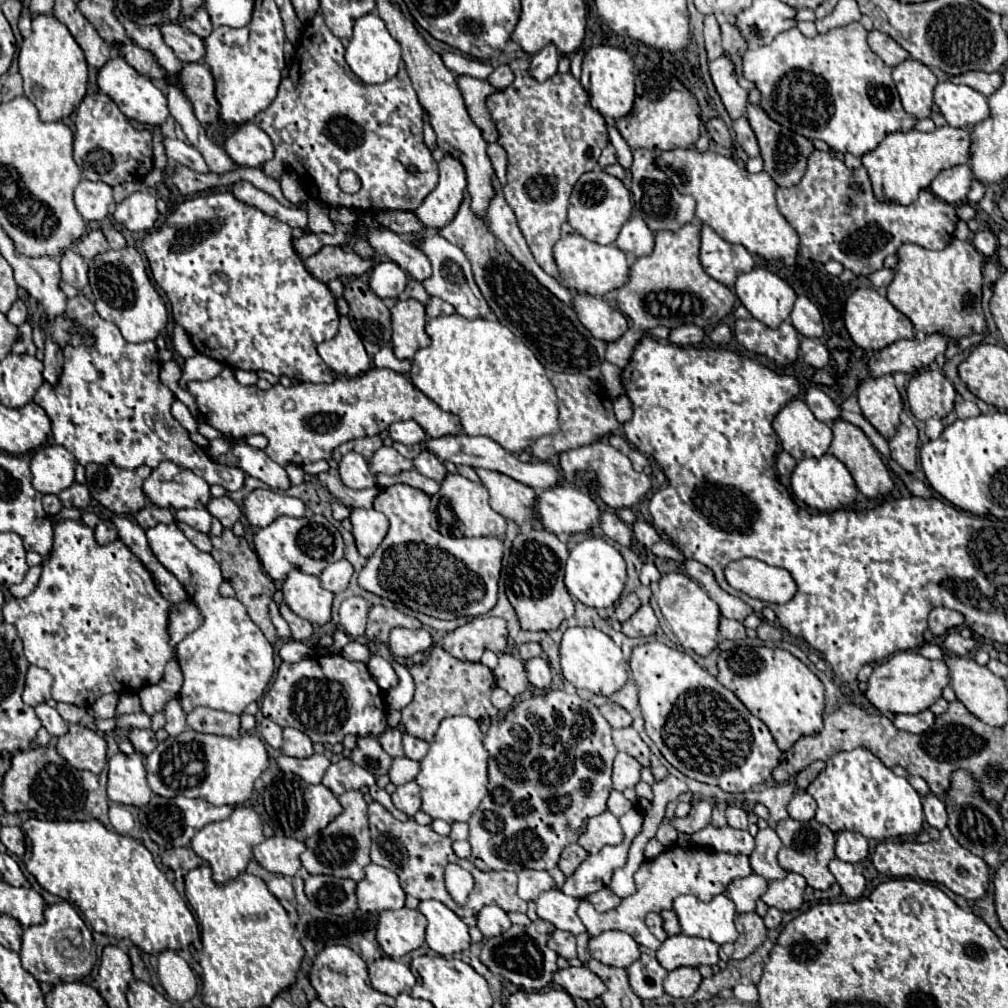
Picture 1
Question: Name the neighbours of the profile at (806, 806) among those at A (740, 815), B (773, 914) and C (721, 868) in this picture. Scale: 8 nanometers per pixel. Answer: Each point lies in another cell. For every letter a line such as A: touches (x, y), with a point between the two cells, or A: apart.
A: apart
B: apart
C: apart

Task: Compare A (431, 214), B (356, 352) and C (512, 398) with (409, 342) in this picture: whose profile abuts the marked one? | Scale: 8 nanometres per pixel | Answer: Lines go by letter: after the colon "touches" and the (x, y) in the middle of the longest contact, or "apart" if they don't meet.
A: apart
B: apart
C: touches (428, 337)

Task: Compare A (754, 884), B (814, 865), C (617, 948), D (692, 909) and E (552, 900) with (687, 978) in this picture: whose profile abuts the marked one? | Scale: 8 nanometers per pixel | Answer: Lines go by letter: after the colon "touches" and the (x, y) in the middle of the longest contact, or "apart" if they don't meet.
A: apart
B: apart
C: apart
D: apart
E: apart

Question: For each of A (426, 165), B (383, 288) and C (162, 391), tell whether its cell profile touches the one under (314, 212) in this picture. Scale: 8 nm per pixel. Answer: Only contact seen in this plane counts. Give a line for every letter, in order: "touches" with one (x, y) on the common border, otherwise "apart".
A: touches (320, 201)
B: apart
C: apart

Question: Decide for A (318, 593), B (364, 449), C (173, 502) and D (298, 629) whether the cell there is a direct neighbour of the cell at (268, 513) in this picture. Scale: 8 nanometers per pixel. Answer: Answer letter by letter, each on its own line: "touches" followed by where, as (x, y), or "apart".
A: apart
B: apart
C: apart
D: apart

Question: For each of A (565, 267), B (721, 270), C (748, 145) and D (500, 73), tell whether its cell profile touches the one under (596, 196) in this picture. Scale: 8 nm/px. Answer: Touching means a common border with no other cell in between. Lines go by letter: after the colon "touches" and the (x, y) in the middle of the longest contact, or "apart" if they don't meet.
A: touches (591, 239)
B: apart
C: apart
D: apart

